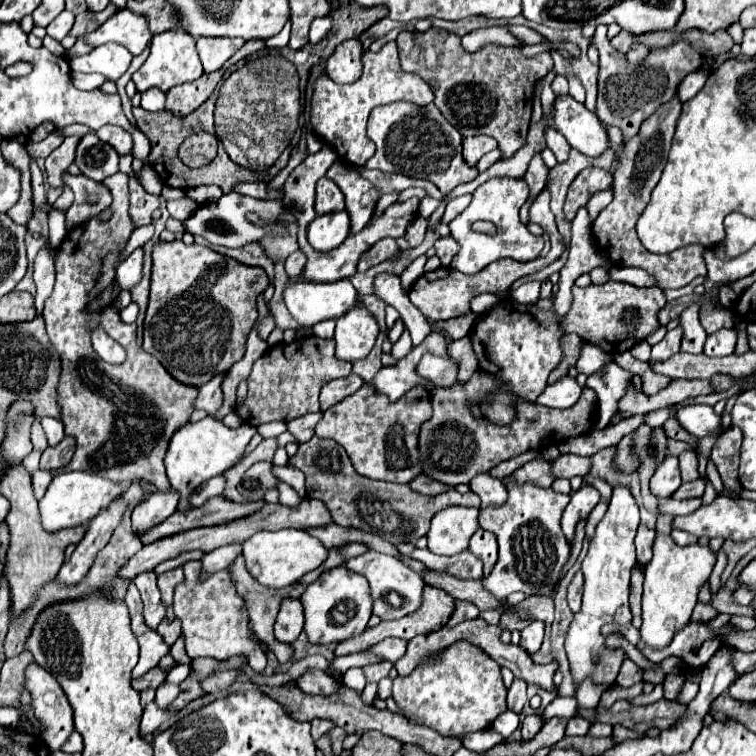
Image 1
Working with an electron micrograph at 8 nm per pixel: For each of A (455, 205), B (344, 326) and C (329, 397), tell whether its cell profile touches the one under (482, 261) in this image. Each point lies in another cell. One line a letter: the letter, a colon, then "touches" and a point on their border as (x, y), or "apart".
A: touches (463, 210)
B: apart
C: apart

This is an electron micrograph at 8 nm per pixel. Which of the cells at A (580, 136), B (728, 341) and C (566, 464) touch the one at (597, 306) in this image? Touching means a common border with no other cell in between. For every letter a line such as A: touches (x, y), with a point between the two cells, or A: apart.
A: apart
B: apart
C: apart

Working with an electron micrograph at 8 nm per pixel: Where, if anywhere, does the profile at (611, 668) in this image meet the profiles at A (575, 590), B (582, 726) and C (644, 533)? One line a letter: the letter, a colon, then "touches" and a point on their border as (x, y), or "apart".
A: touches (582, 591)
B: apart
C: touches (634, 545)

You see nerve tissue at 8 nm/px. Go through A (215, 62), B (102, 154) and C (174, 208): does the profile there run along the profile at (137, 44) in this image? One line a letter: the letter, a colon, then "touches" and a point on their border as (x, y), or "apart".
A: apart
B: apart
C: apart

